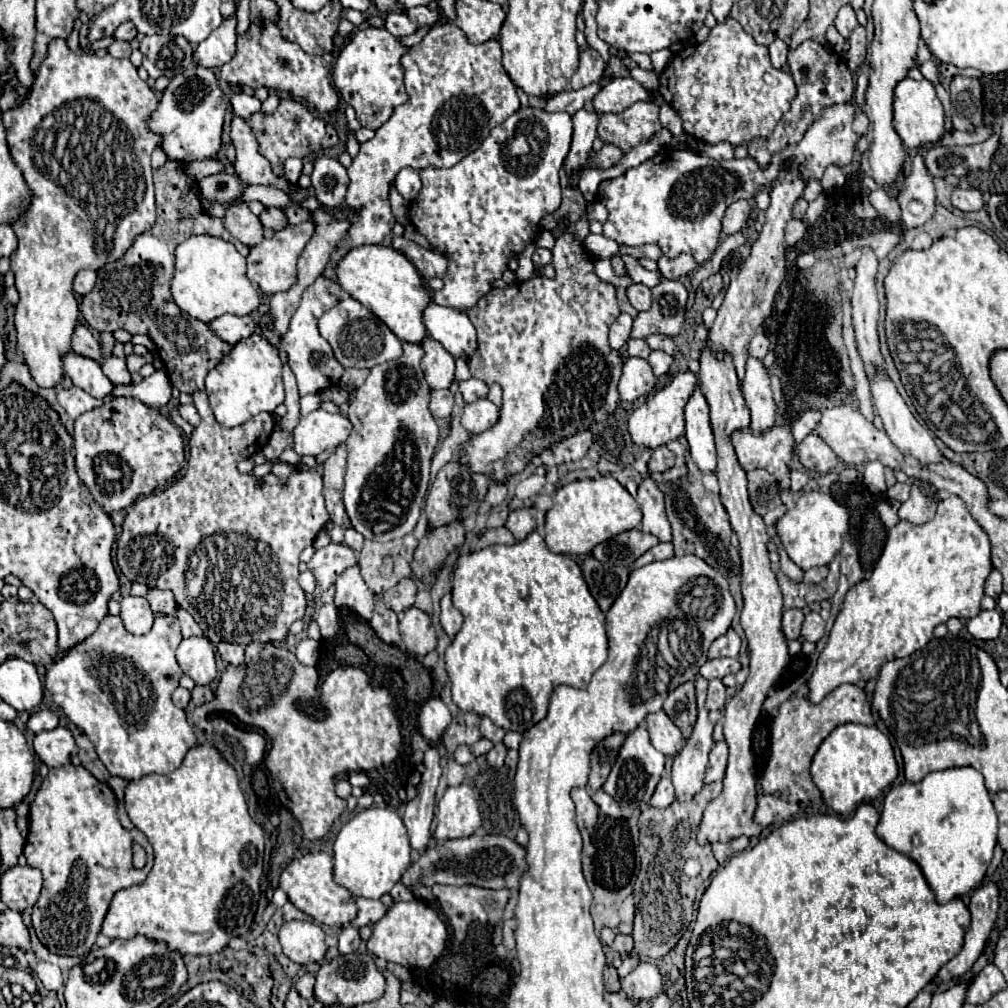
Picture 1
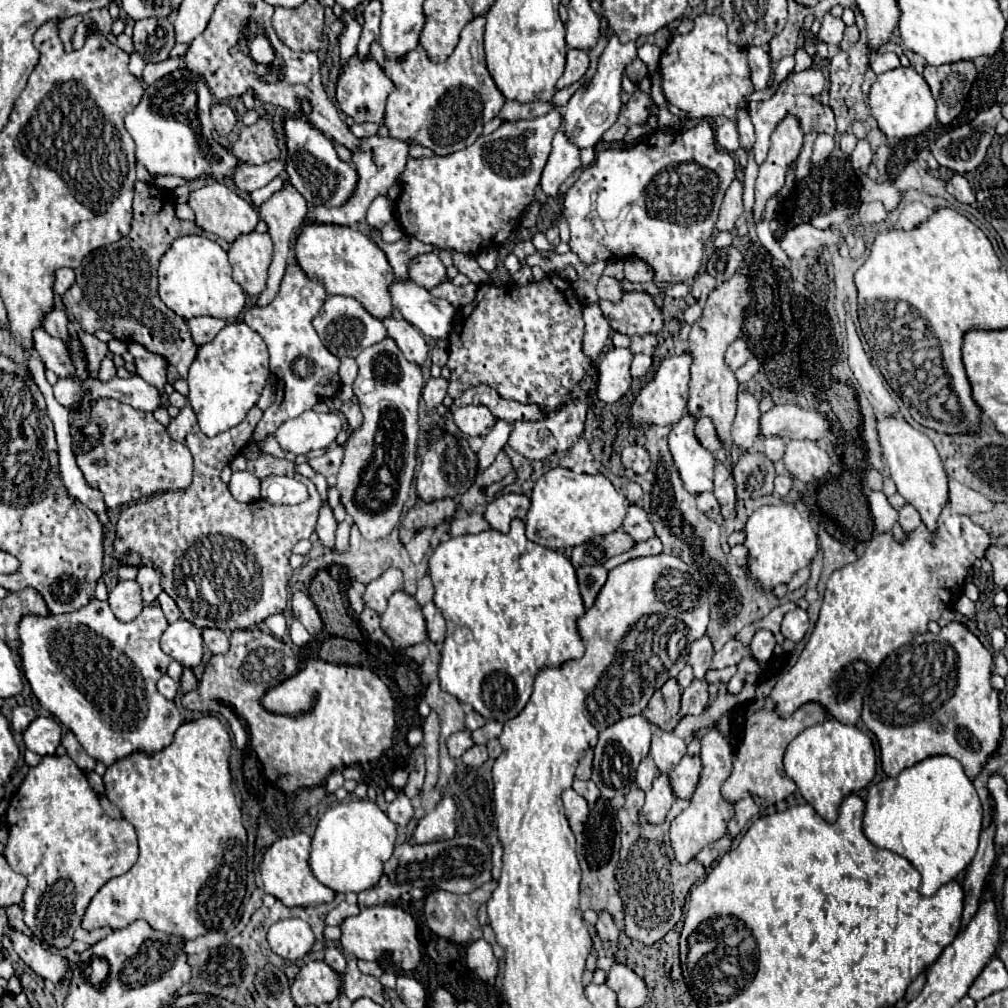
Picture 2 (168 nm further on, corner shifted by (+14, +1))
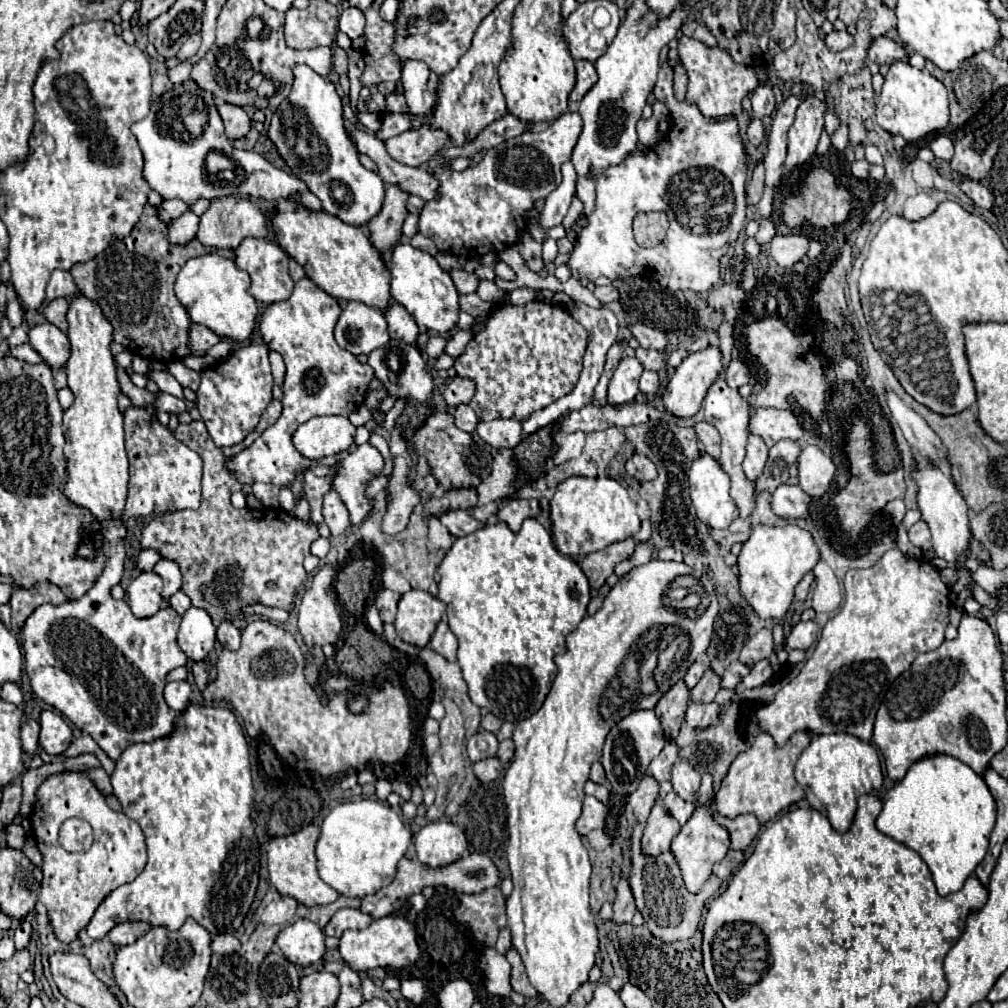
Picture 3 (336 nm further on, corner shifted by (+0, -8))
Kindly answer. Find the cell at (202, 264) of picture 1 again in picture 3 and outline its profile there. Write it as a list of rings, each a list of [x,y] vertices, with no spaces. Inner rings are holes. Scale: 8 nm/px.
[[[205,254],[191,258],[181,268],[175,282],[175,294],[195,324],[207,326],[217,336],[245,342],[255,328],[255,318],[259,312],[255,298],[249,294],[249,284],[249,274],[239,270],[233,260],[221,258],[217,254]]]

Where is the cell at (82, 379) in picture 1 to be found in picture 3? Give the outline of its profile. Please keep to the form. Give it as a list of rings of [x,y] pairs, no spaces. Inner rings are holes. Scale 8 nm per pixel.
[[[51,322],[31,326],[29,328],[29,344],[53,368],[65,366],[65,362],[69,358],[69,338],[65,332],[61,332]]]

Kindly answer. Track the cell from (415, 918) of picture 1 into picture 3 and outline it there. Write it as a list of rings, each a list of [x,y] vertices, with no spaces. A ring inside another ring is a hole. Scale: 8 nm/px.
[[[394,914],[373,920],[365,930],[345,930],[339,938],[339,954],[345,960],[345,964],[351,966],[355,972],[367,972],[377,966],[405,968],[417,962],[421,956],[413,924]]]

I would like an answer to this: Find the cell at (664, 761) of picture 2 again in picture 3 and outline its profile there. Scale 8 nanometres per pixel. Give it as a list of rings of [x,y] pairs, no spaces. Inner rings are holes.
[[[681,760],[675,762],[671,772],[671,784],[679,798],[683,798],[685,802],[693,802],[699,792],[699,782],[701,782],[701,774],[695,772],[695,768],[689,762],[681,762]]]

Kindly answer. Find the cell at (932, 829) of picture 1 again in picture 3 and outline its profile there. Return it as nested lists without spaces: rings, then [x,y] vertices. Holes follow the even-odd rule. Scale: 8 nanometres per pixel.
[[[933,754],[913,762],[903,776],[883,798],[883,810],[877,816],[877,828],[893,840],[919,852],[927,862],[937,892],[947,896],[963,888],[965,880],[975,872],[977,864],[985,858],[989,848],[989,834],[995,826],[995,798],[991,796],[985,780],[975,774],[967,764],[949,754]]]

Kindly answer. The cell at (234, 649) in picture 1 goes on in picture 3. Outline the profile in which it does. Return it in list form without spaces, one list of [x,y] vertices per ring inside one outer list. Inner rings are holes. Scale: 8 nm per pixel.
[[[225,620],[217,626],[217,640],[227,648],[227,650],[237,650],[241,644],[241,632],[233,622]]]

